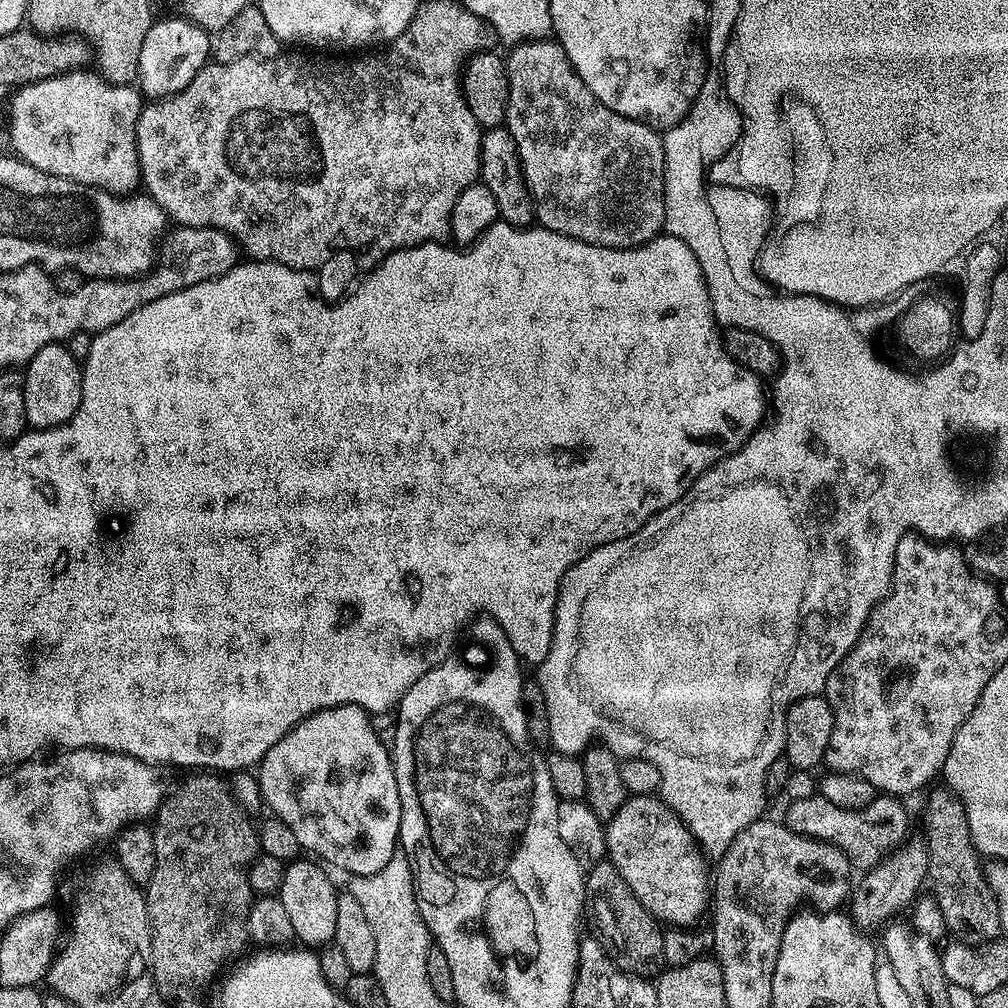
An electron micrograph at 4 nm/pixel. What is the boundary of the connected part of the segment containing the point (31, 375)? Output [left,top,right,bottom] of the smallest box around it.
[22,343,84,429]

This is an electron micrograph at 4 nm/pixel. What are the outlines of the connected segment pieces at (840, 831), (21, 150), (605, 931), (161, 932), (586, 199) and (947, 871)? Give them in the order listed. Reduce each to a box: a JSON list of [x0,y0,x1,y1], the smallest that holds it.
[[782,794,908,870],[11,70,142,196],[583,862,665,977],[146,774,260,1000],[506,39,664,248],[922,786,1001,944]]

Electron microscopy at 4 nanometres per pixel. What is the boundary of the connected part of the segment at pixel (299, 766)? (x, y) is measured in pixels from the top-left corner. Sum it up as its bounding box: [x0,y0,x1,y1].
[258,704,402,876]

